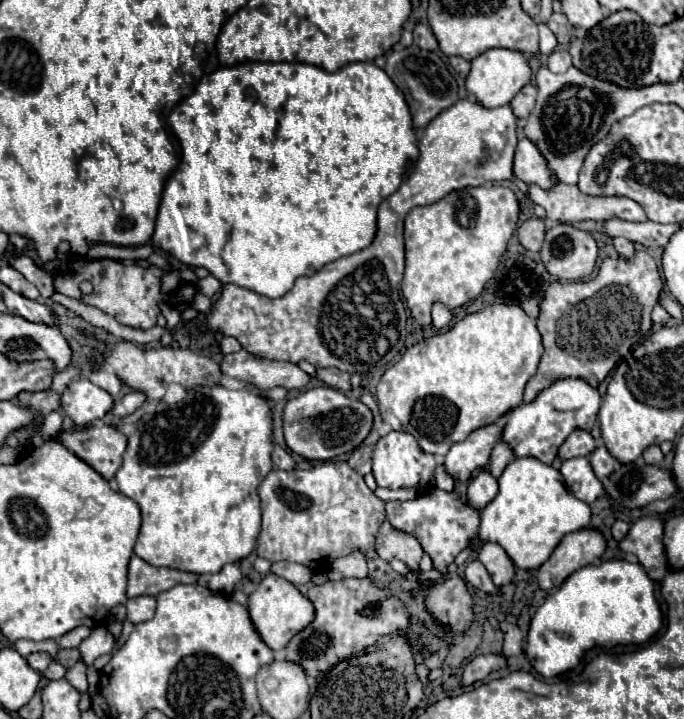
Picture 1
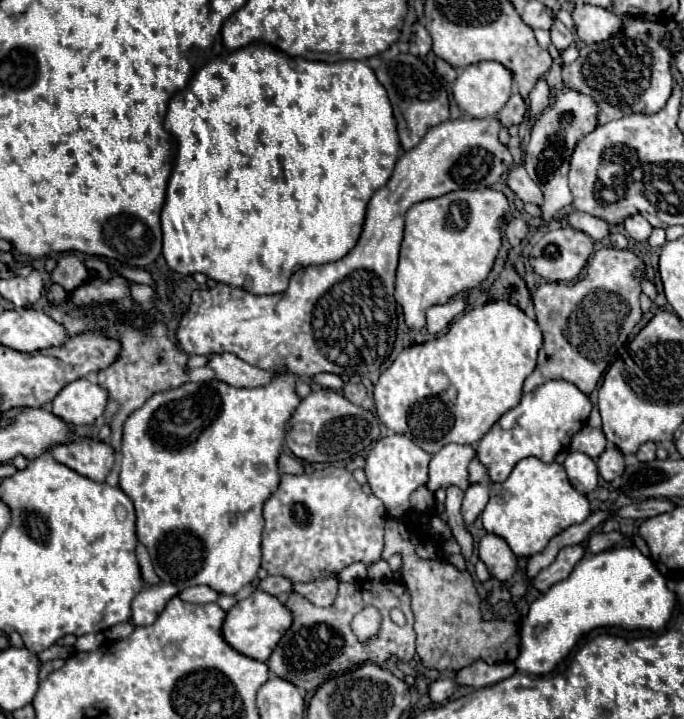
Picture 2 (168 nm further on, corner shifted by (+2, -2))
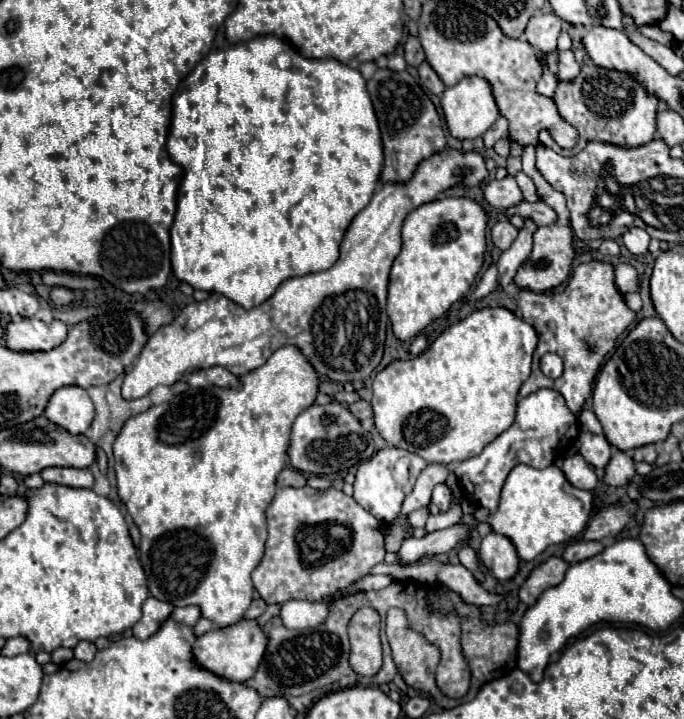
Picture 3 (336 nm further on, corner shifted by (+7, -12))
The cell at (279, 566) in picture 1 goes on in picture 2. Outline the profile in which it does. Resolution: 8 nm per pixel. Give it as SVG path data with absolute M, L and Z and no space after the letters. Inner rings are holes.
M268 576L266 580L260 580L256 590L262 590L262 592L278 596L278 598L284 598L292 590L292 584L290 584L290 580L282 578L282 576Z

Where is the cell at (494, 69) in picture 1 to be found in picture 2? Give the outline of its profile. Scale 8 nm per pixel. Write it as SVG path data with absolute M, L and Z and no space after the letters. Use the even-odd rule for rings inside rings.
M478 62L478 64L470 64L464 70L460 70L460 74L452 86L452 96L458 104L458 108L466 116L470 116L470 118L492 118L508 102L510 92L512 92L512 82L514 82L514 78L510 74L510 70L506 70L502 64Z

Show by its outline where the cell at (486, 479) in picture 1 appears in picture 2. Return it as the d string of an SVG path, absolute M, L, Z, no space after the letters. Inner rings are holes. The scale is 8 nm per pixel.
M470 484L470 488L466 490L466 496L464 496L464 502L462 502L464 526L472 526L474 524L474 520L484 510L486 502L488 502L488 486Z

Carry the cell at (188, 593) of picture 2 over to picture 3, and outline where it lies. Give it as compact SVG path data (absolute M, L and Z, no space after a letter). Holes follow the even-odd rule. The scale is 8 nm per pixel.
M195 604L175 608L175 610L173 610L173 614L171 614L171 618L173 618L173 620L183 622L183 624L189 624L189 626L195 626L195 622L199 620L199 616L201 616L201 610L199 610Z

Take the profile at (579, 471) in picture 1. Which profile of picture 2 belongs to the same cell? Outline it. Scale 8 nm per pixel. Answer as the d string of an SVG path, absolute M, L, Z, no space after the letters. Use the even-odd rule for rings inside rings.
M570 450L566 460L564 460L564 468L566 474L570 478L570 484L578 490L578 492L592 492L598 486L598 468L596 462L586 456L584 452L576 452Z

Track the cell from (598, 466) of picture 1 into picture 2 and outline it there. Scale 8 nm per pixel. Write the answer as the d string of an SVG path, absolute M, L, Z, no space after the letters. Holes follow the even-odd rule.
M608 446L604 454L598 458L598 472L604 480L614 480L624 472L624 454L616 446Z

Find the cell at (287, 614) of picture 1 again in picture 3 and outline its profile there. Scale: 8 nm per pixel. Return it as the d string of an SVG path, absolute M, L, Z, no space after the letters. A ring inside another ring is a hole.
M241 618L237 624L225 626L225 628L215 628L209 630L207 634L199 636L195 640L193 646L193 654L197 664L201 664L203 668L229 678L229 680L249 680L249 676L253 676L253 672L257 672L257 666L261 662L261 656L265 654L265 644L269 640L265 640L265 632L259 626L257 620L249 620L249 618Z

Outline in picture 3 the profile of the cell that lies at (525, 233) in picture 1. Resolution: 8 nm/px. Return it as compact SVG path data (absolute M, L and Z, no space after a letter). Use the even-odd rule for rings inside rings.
M497 222L491 228L491 240L499 250L507 250L515 242L517 234L519 234L519 230L511 222Z

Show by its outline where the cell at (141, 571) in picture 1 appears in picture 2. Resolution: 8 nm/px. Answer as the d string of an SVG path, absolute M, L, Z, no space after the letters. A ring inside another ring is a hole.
M138 544L136 548L136 556L138 556L138 562L140 562L140 568L142 568L142 578L144 578L144 584L158 584L158 576L156 572L152 570L152 562L150 562L150 556L148 556L148 550Z

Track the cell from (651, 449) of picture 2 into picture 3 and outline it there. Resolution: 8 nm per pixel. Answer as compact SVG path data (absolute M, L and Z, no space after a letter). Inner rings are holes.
M647 444L647 446L641 446L637 450L633 450L633 460L635 462L647 462L647 464L653 464L657 454L655 454L655 446L653 444Z

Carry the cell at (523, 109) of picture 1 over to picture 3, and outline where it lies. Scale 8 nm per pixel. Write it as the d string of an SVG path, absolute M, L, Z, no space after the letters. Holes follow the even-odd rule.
M499 116L497 122L483 134L483 140L485 140L485 146L487 148L493 148L493 144L499 138L509 138L509 122L503 116Z

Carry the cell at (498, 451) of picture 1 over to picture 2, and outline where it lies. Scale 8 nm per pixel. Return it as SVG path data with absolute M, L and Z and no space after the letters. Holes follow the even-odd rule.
M472 460L472 462L468 464L468 480L470 480L470 484L484 484L484 486L490 486L488 472L486 472L486 468L484 468L478 460Z

